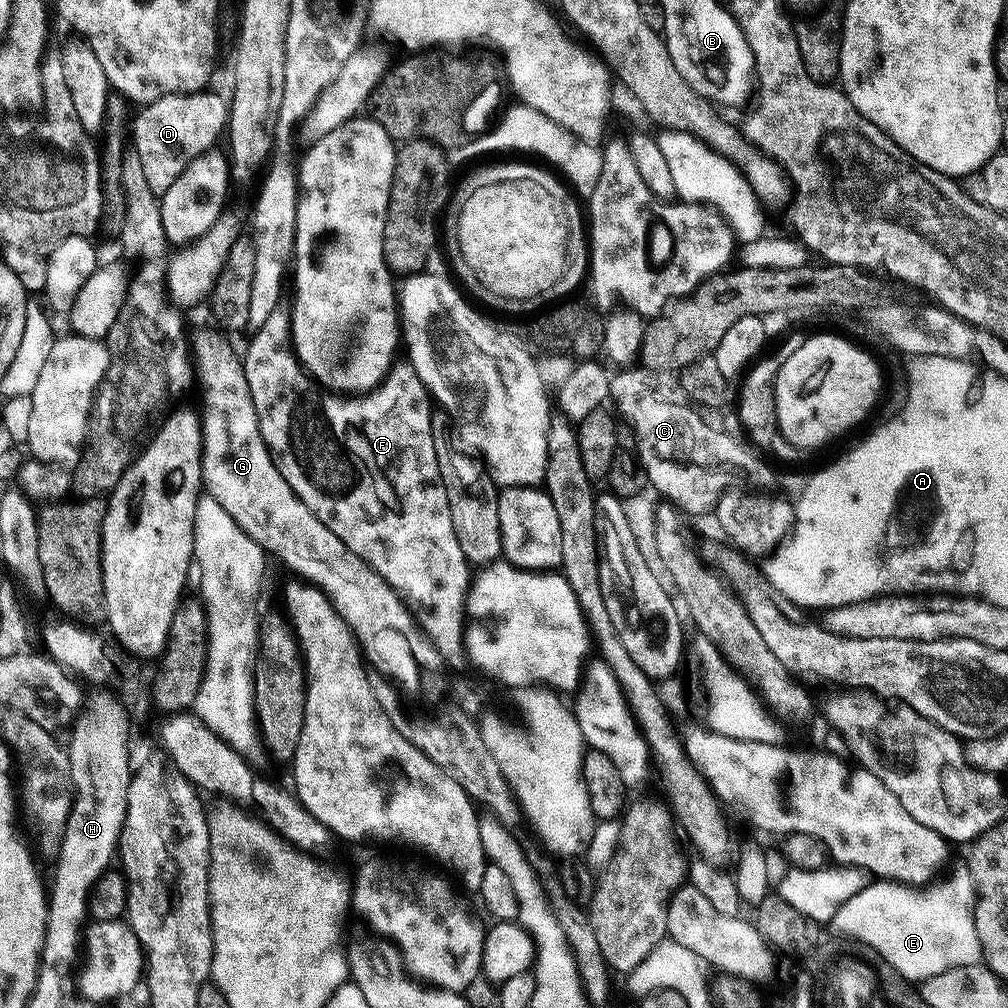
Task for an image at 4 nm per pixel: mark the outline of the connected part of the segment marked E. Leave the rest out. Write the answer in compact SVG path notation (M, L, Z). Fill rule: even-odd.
M960 866L949 880L942 880L930 892L895 882L869 882L838 906L831 923L842 923L844 916L868 916L865 932L862 932L866 946L874 946L874 950L909 982L932 980L951 968L981 963L972 913L977 897L972 876L967 867Z

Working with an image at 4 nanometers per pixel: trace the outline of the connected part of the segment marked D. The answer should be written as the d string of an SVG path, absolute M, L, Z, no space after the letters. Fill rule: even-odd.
M201 90L199 92L170 92L167 96L160 96L157 100L149 100L147 104L139 109L140 113L135 113L130 124L130 144L142 158L142 171L146 173L146 182L150 182L150 190L157 194L163 192L186 170L194 158L198 158L203 152L211 152L217 147L216 139L225 135L228 127L229 101L224 100L216 92Z

